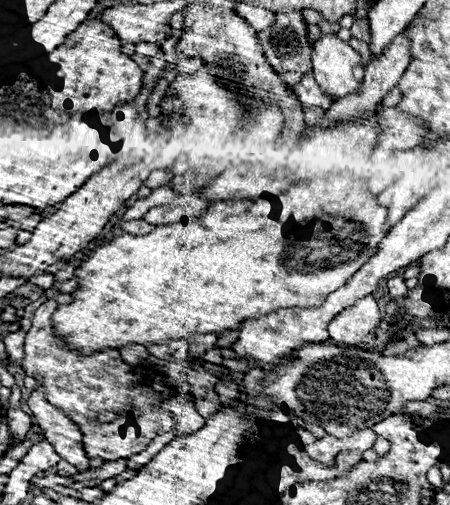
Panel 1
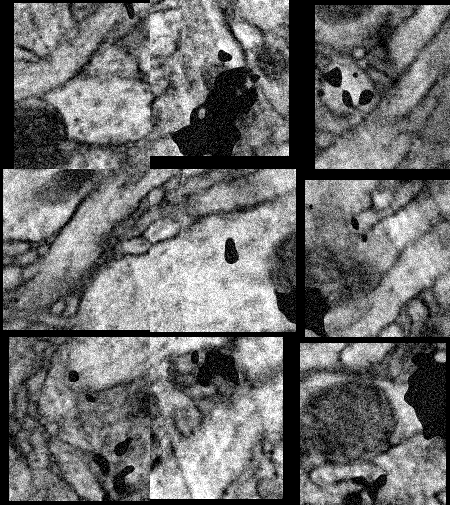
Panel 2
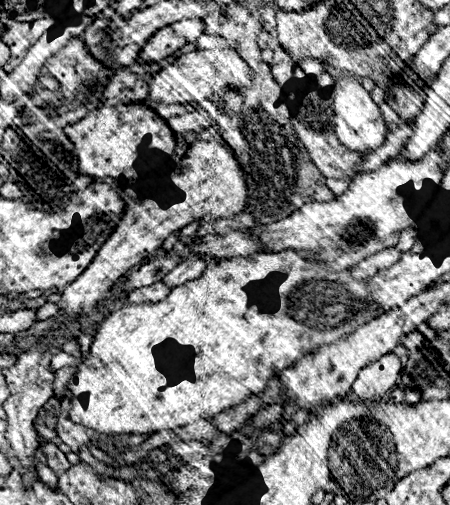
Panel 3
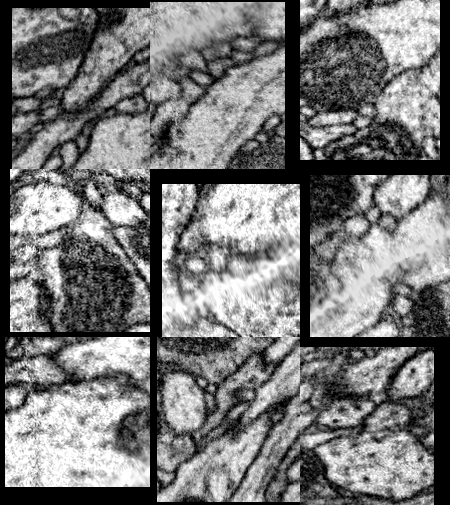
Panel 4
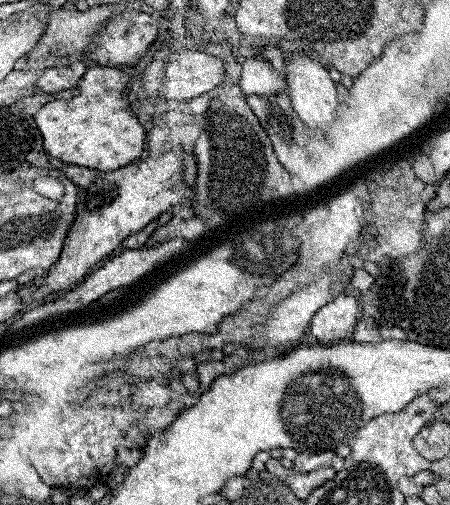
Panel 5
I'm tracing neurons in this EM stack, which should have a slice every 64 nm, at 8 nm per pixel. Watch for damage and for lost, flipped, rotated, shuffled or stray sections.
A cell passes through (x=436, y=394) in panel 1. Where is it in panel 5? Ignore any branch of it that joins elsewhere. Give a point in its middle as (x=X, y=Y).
(x=443, y=395)

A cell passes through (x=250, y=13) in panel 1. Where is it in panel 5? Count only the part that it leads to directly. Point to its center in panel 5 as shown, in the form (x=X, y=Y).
(x=260, y=80)

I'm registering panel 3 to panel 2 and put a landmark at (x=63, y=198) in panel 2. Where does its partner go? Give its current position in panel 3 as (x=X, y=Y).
(x=82, y=248)

